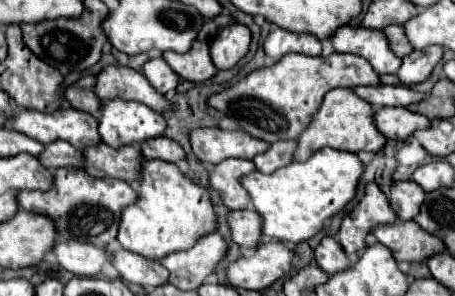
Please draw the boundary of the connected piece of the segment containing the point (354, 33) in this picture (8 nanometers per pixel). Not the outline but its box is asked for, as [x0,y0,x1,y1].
[330,25,400,75]

